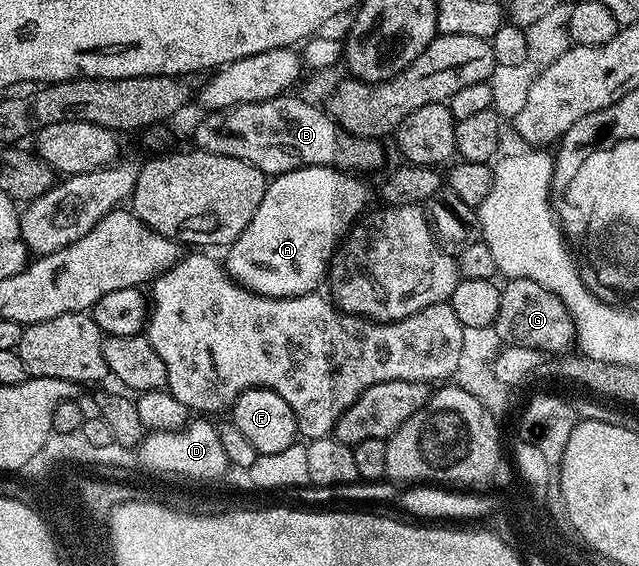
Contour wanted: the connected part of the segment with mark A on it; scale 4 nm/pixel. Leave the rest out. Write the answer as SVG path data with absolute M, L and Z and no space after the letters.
M318 165L276 174L266 184L255 219L228 246L229 254L223 257L225 270L238 285L264 297L302 297L318 292L333 252L366 212L369 189L361 181L346 170Z

